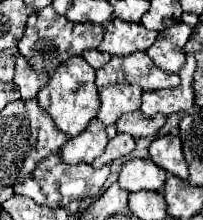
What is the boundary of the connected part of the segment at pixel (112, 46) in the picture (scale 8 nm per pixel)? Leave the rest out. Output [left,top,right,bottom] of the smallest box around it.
[98,17,156,55]

